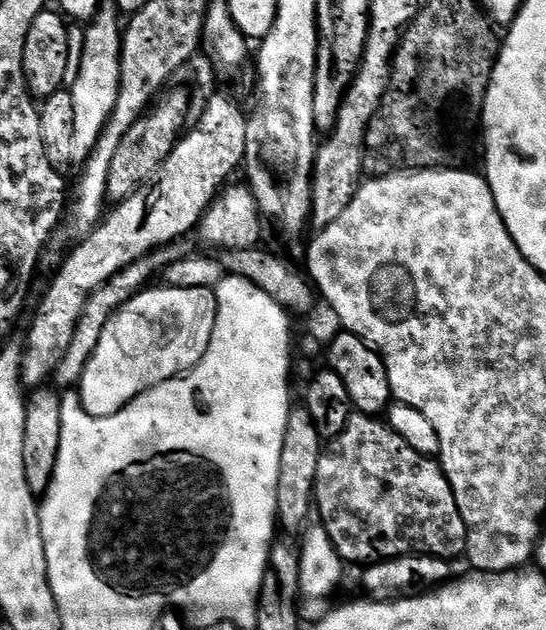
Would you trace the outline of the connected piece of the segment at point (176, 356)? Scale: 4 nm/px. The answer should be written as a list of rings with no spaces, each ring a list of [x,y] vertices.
[[[160,286],[138,291],[134,299],[118,307],[111,321],[107,321],[79,384],[81,407],[91,417],[119,413],[119,409],[155,385],[163,385],[163,381],[190,371],[207,353],[217,316],[216,290]]]

